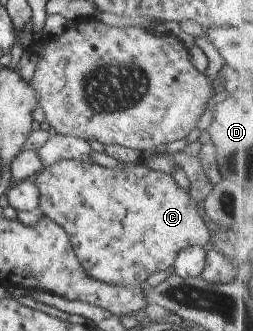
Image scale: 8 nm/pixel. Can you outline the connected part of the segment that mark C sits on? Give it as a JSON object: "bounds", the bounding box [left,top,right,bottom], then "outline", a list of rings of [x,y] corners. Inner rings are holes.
{"bounds":[32,161,213,287],"outline":[[[58,161],[40,170],[32,180],[38,190],[38,215],[48,217],[66,232],[80,267],[94,281],[114,287],[140,286],[152,273],[170,272],[181,249],[210,246],[213,227],[201,205],[184,193],[170,174],[147,169],[142,161],[114,171],[92,163]]]}

